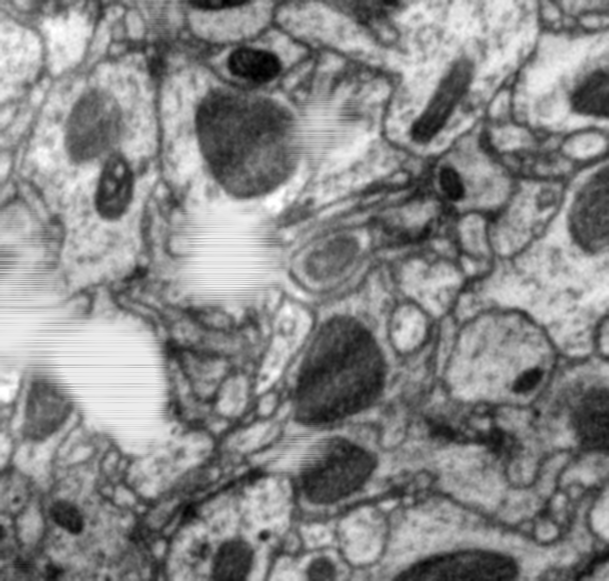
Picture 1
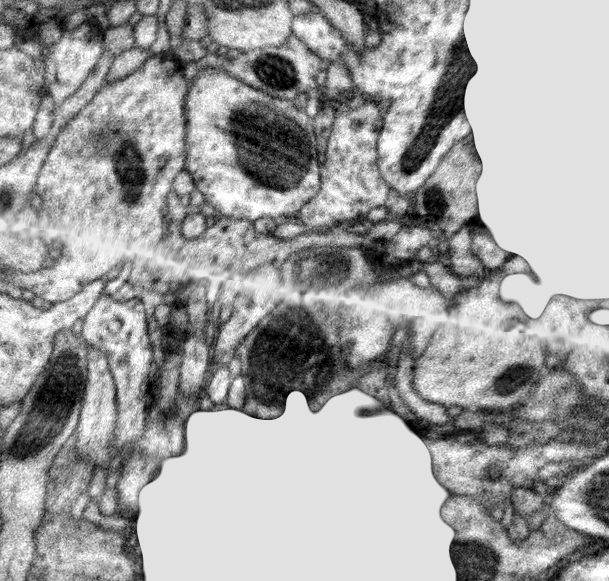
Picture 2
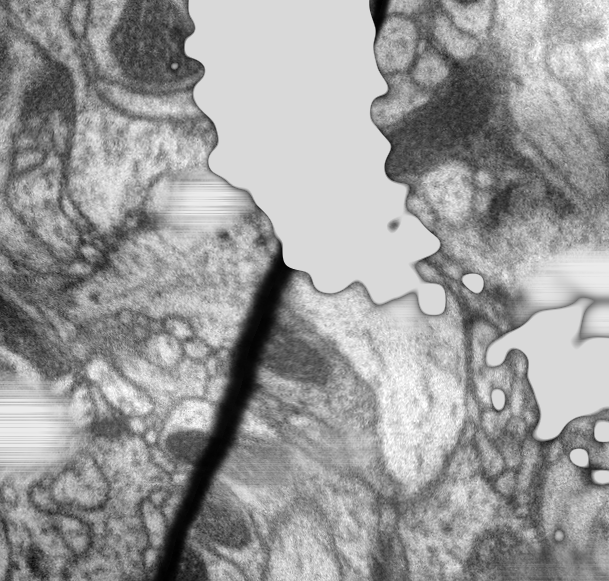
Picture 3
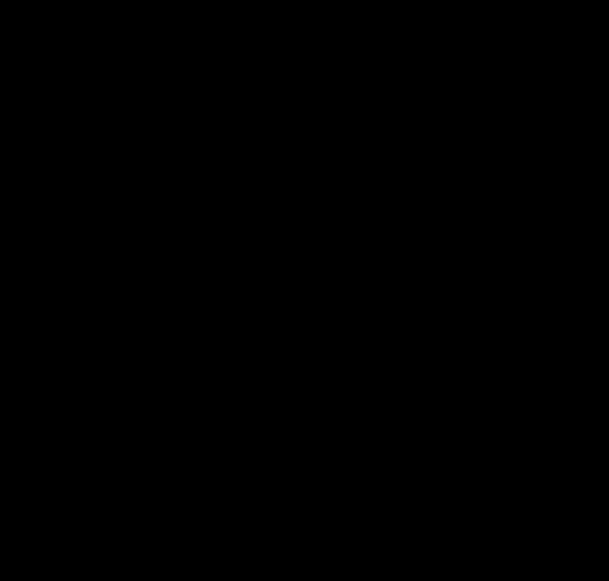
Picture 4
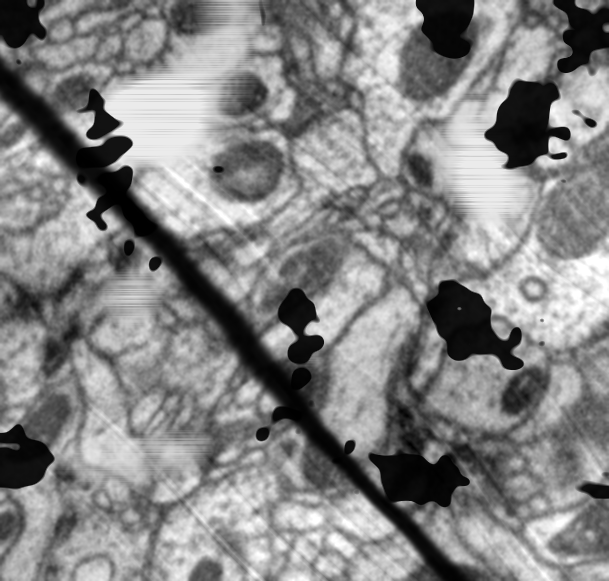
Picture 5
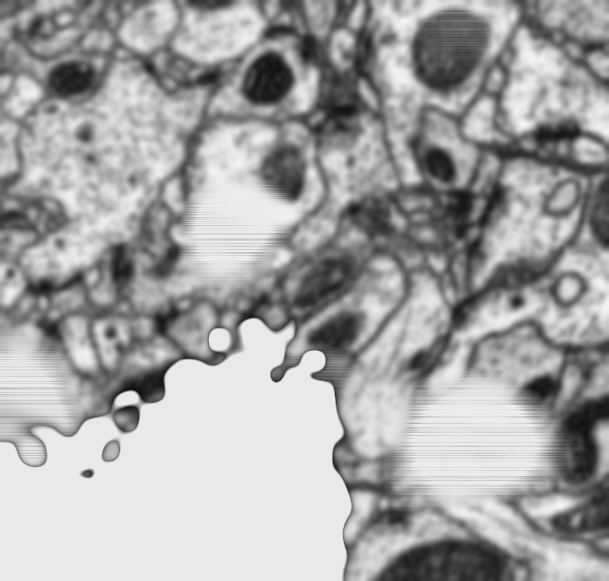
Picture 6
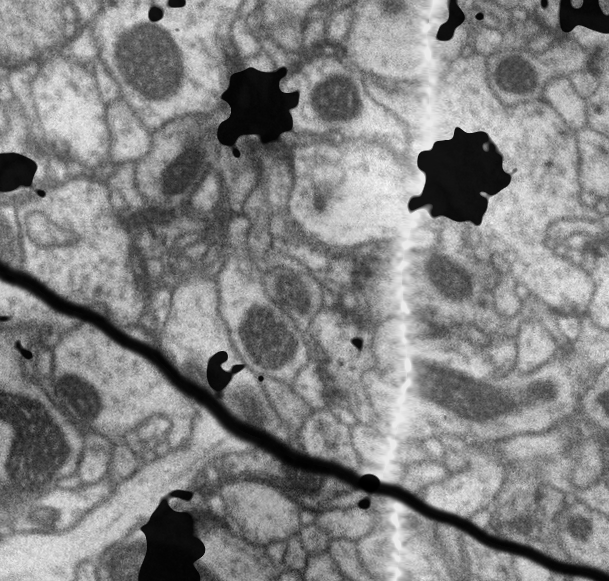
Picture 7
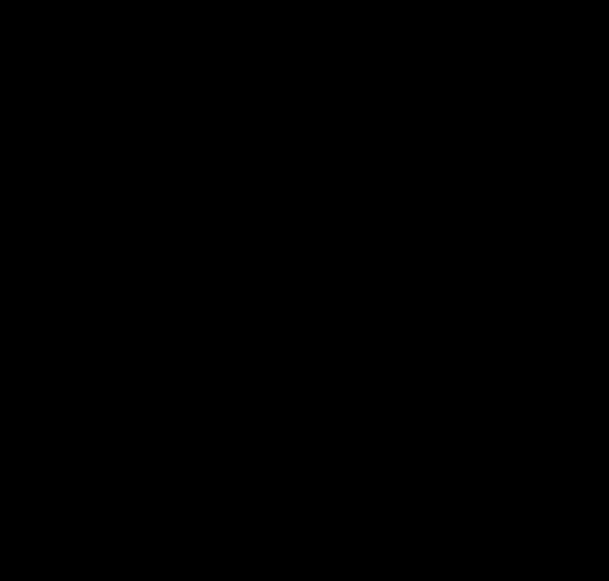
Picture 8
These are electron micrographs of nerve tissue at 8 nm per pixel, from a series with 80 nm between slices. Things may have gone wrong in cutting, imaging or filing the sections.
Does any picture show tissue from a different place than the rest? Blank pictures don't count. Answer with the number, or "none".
3

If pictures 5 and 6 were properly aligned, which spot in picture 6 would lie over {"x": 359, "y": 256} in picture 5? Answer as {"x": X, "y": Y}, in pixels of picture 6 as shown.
{"x": 389, "y": 266}

